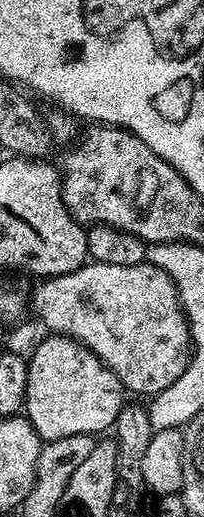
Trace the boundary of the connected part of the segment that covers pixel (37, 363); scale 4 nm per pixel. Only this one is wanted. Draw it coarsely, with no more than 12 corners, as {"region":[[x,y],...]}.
{"region":[[50,333],[28,355],[24,414],[43,441],[115,426],[122,382]]}

